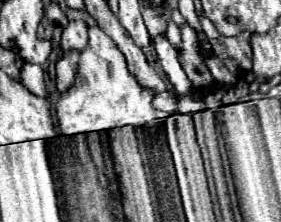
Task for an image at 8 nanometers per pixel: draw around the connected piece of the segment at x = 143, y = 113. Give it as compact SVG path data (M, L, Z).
M98 26L90 28L88 46L80 52L78 76L72 88L60 96L56 104L58 130L62 134L82 134L82 132L102 132L118 126L136 126L152 122L154 118L166 118L162 110L152 106L156 92L142 86L136 76L128 70L124 54L116 48L112 38L104 34Z

